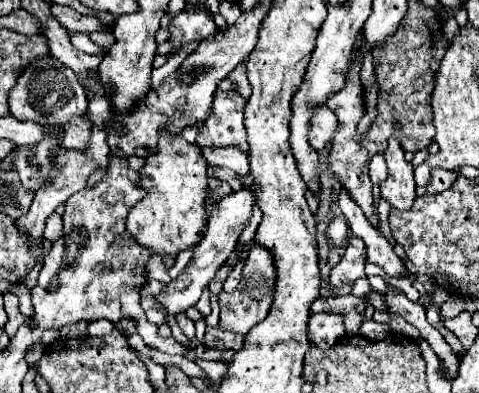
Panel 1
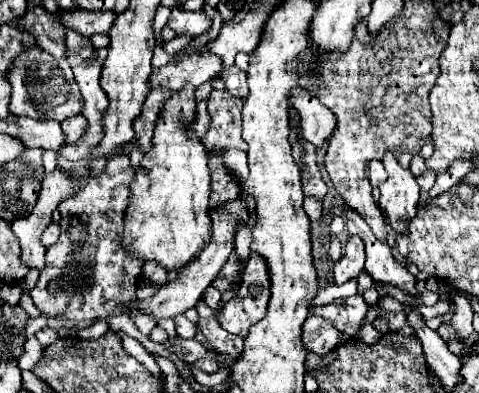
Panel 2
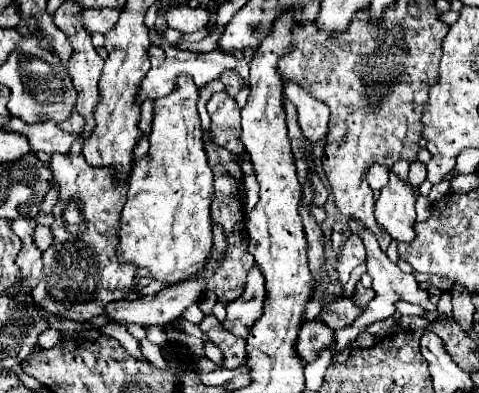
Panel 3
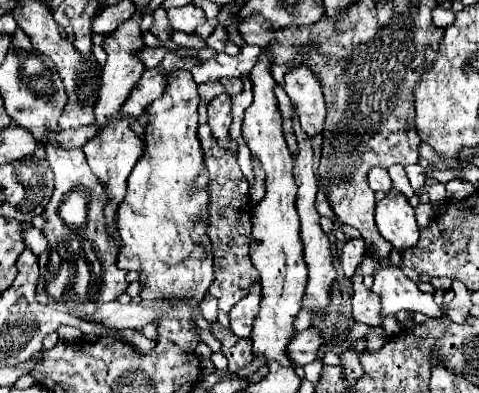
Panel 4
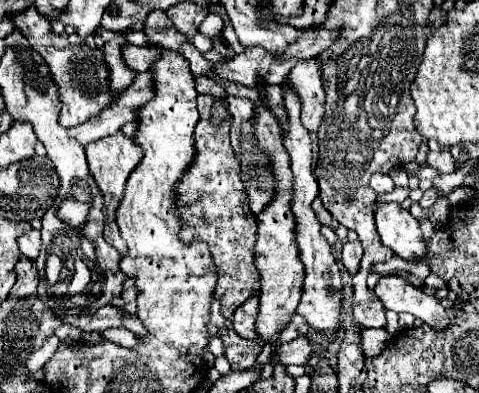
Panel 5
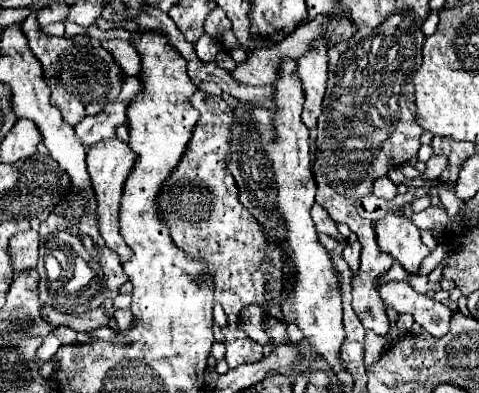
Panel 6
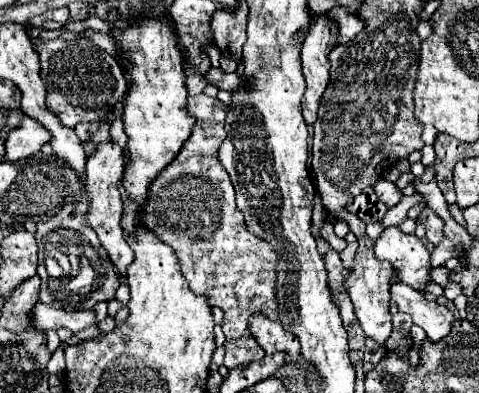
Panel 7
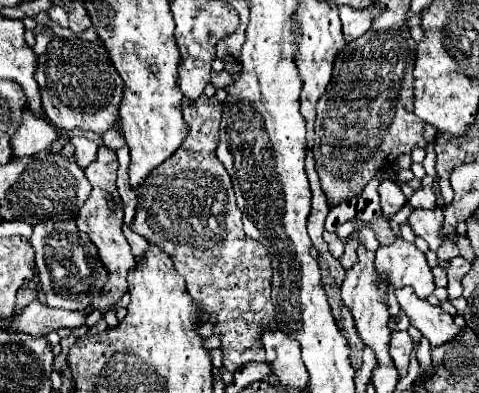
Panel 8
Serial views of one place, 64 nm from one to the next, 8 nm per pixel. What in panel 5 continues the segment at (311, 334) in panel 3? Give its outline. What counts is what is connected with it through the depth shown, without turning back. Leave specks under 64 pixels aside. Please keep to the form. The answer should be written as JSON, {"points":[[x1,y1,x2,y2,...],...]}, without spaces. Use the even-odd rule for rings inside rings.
{"points":[[298,336,296,340,292,342,286,342,282,344,278,350,276,350,276,358,278,362,290,366,290,364,308,364,310,356,312,356,314,348,312,348,312,342,308,336]]}

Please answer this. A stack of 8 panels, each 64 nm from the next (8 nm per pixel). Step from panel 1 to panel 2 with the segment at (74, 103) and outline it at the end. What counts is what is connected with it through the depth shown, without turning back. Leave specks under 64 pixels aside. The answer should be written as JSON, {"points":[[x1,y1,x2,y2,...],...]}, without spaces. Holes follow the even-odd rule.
{"points":[[30,48,14,60,14,68,8,74,8,82,12,84,10,112,16,116,34,120,66,120,70,116,78,116,82,112,84,98,80,96,80,88,72,76,72,68,68,60,54,58,42,48]]}

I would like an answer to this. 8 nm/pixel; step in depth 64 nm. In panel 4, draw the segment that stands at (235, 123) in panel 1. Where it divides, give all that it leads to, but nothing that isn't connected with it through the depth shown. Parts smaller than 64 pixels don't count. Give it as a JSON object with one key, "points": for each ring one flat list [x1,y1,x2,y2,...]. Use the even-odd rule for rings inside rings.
{"points":[[220,94,208,104,208,124,210,124,212,134,216,136,218,144,224,144,224,148,230,148,232,152,238,150,238,142,230,136,232,98,228,94]]}

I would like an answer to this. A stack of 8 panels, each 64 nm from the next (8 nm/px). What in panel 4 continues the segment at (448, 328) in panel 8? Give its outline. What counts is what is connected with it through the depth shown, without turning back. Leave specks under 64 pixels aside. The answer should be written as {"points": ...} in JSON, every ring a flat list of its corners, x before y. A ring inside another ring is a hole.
{"points":[[398,266,378,268,374,272,372,290,380,296,382,316,390,316,400,310,408,310,412,314,422,312,430,318,442,316,442,308,434,302,434,296,430,292,422,292]]}

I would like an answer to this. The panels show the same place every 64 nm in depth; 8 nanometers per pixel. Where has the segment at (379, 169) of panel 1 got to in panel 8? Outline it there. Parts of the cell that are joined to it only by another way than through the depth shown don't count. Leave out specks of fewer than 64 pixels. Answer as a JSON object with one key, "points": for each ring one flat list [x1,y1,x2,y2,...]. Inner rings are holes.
{"points":[[382,180,378,186,378,194,380,194,380,206,386,216,396,214,406,204,406,196,398,188,398,184,392,180]]}

